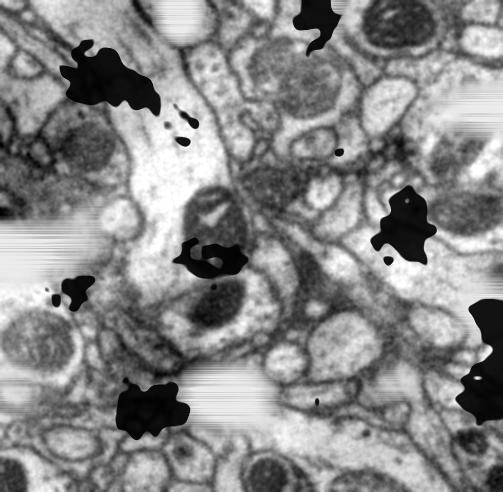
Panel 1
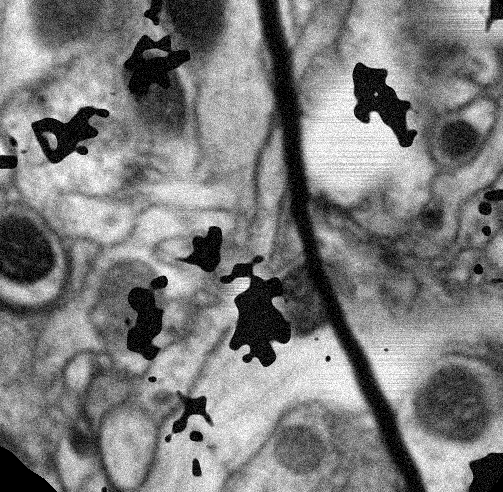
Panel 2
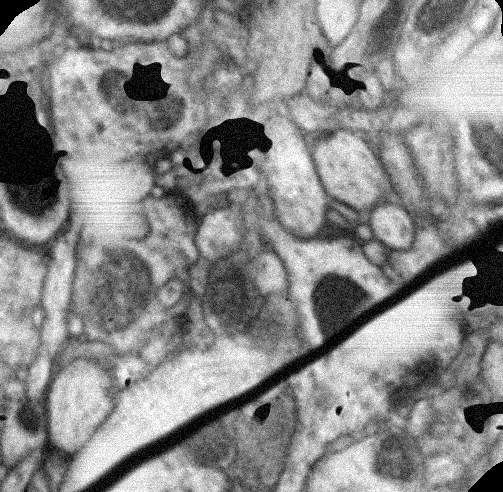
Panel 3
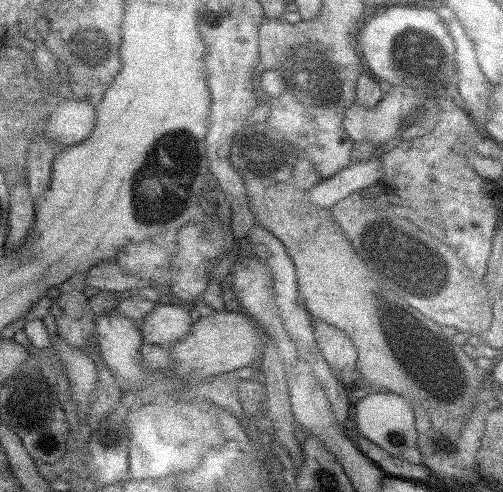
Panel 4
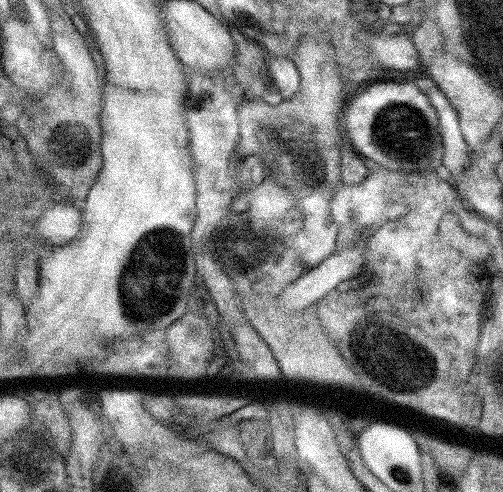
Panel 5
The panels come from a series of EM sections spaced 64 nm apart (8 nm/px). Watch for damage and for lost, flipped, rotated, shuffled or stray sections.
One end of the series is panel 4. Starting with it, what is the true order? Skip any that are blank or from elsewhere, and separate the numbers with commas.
4, 5, 2, 1, 3

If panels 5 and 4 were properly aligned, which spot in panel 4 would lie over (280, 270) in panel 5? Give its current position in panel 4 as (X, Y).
(293, 178)

